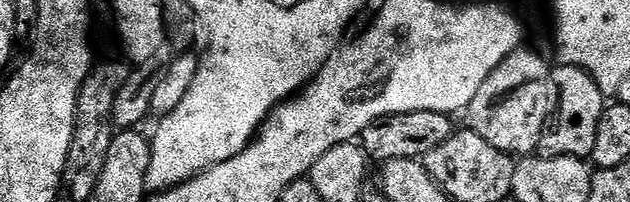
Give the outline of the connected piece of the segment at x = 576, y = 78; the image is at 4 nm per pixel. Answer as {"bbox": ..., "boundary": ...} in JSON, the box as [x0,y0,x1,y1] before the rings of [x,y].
{"bbox":[542,65,605,159],"boundary":[[[558,65],[555,69],[551,82],[557,95],[557,130],[553,137],[546,137],[542,141],[542,151],[551,156],[588,159],[595,147],[596,130],[605,109],[604,93],[594,78],[578,66]]]}

